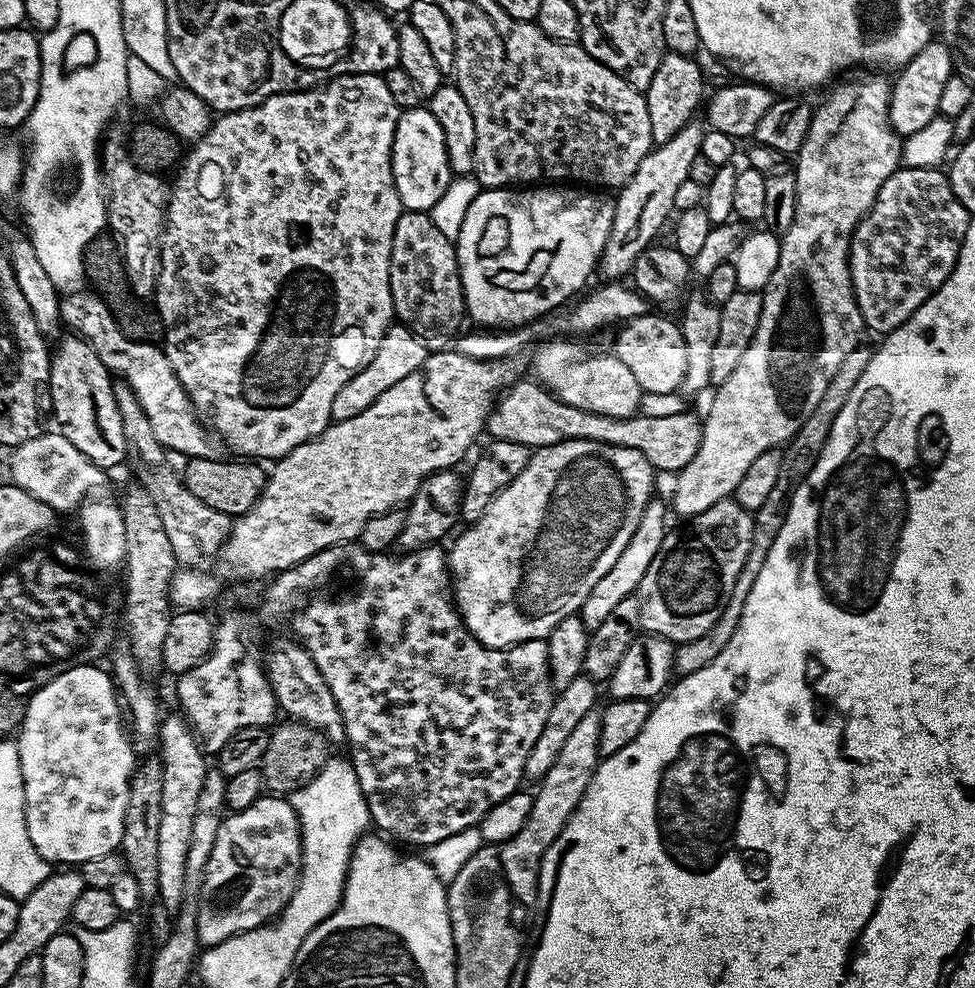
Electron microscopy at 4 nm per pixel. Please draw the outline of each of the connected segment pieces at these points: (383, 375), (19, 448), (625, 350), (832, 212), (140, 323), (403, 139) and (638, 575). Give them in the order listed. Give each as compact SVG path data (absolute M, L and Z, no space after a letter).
M393 323L392 327L386 330L386 334L382 334L378 342L378 354L370 358L370 366L358 370L358 374L354 374L354 378L350 378L350 382L346 382L342 390L338 390L338 395L330 406L333 421L355 418L362 414L362 410L366 410L366 406L374 406L374 402L378 402L378 398L382 398L382 394L386 394L390 386L395 386L397 382L402 382L402 378L414 374L414 370L418 370L422 362L426 362L429 351L406 325Z
M45 430L38 438L30 438L26 442L15 445L11 452L11 483L16 484L22 490L26 490L46 506L53 508L57 514L64 514L64 512L75 513L80 505L89 499L88 492L94 491L106 476L105 469L92 464L90 458L86 458L86 454L82 454L82 450L78 450L78 446L74 446L74 442L70 442L56 430Z
M645 314L627 321L616 336L615 356L634 374L645 393L675 393L683 385L686 374L686 344L682 342L680 325L675 319Z
M872 70L865 71L863 74L865 76L856 76L853 80L841 79L836 82L841 82L841 84L833 83L827 89L828 97L820 105L818 103L815 105L810 130L806 134L806 142L802 142L799 153L795 157L797 160L794 175L798 190L798 206L794 210L794 222L790 222L790 230L786 230L780 237L778 266L774 270L770 282L762 289L764 297L762 322L758 322L758 330L754 330L754 338L750 342L750 346L746 346L746 354L742 354L742 362L738 362L734 374L730 374L730 378L726 378L726 382L722 382L715 389L716 397L713 398L712 405L708 408L708 417L705 415L702 420L704 429L702 430L702 442L698 446L698 454L694 454L694 458L690 458L690 462L686 462L683 470L675 473L674 476L676 489L672 492L673 505L671 504L671 507L674 512L674 507L676 507L677 514L684 516L680 518L697 516L702 510L710 510L710 506L714 506L714 502L729 499L735 493L738 482L742 482L742 474L746 474L746 470L750 470L750 462L754 462L754 458L758 458L758 454L771 448L779 449L781 446L787 445L794 433L802 426L802 422L806 422L806 418L810 418L810 410L814 410L814 406L818 406L818 402L822 402L822 394L826 390L826 385L830 383L834 370L838 370L842 358L846 358L846 354L850 354L850 350L854 350L861 343L860 332L865 331L865 326L862 314L856 305L856 295L852 289L852 275L848 269L848 242L852 238L852 232L856 229L857 222L870 211L872 204L876 201L876 195L882 182L886 182L886 178L890 174L894 174L902 164L900 159L901 137L897 136L896 131L888 125L889 77L886 78L884 76L887 75L877 74Z
M101 234L86 245L83 256L84 279L112 311L122 334L130 340L152 342L159 339L163 335L160 318L149 305L148 308L144 305L147 303L143 299L138 298L132 291L132 284L128 281L128 271L124 268L121 245L111 235Z
M426 106L401 111L392 143L392 173L401 205L409 212L431 213L433 206L446 194L454 173L448 164L446 142L438 118Z
M653 498L648 503L646 510L642 510L638 530L634 530L630 542L626 542L626 550L622 550L622 554L618 554L618 562L614 562L614 566L610 566L610 570L606 570L606 574L602 574L602 578L598 578L594 590L590 590L590 594L586 594L586 602L582 602L578 615L581 622L587 626L589 633L598 630L598 626L602 626L606 617L617 608L618 602L622 602L627 596L637 595L646 569L650 567L650 562L654 562L654 554L658 554L658 546L662 546L662 538L666 531L664 523L668 520L669 512L666 504L665 508L660 498Z

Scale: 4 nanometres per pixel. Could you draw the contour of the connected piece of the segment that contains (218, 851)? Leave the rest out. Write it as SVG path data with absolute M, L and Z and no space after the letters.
M261 794L254 803L246 810L232 812L225 815L222 826L218 830L218 838L214 841L214 850L210 850L210 858L206 862L206 870L202 874L200 883L200 895L195 897L196 901L196 939L201 945L211 946L218 942L226 942L226 938L237 936L243 932L249 932L255 928L263 928L265 924L273 921L279 916L280 911L294 898L294 890L300 881L302 870L302 842L300 841L300 819L296 817L291 803L280 794Z

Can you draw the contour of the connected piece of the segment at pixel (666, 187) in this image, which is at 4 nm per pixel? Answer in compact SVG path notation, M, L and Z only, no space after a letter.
M691 122L682 126L682 130L678 130L678 134L670 138L670 142L652 147L646 158L638 162L638 170L634 170L631 178L619 189L620 197L617 195L614 200L614 222L610 226L610 234L606 238L606 246L598 265L599 275L604 275L605 281L623 281L631 273L638 254L651 248L659 237L656 235L663 230L664 223L665 228L669 223L674 212L674 193L678 186L682 186L682 182L689 180L690 166L694 163L694 158L700 155L700 143L705 129L699 128L697 124Z

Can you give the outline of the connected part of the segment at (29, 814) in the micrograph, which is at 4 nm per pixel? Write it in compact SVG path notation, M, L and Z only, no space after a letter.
M86 662L58 671L53 681L33 691L18 729L20 740L15 741L22 766L26 830L30 830L34 850L52 866L82 866L90 858L110 856L119 849L126 822L126 802L130 798L128 783L138 764L122 723L120 701L116 699L111 675L105 669L103 672L92 664L82 663Z

